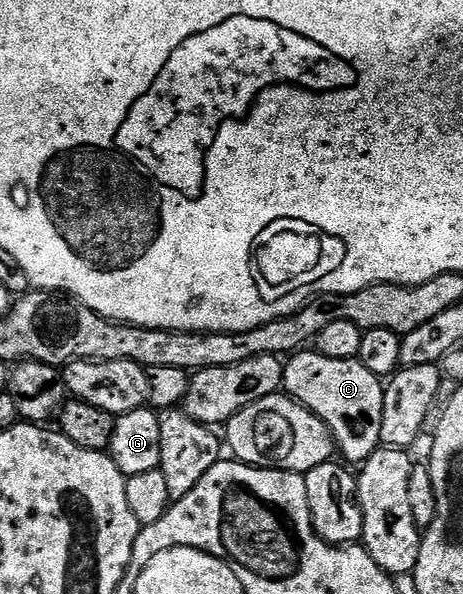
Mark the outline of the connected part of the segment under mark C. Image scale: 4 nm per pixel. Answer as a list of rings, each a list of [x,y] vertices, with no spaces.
[[[298,351],[285,362],[282,384],[289,396],[305,409],[312,410],[330,428],[337,452],[343,453],[347,462],[364,462],[383,444],[380,429],[384,410],[384,385],[361,361],[328,359],[313,351]]]

